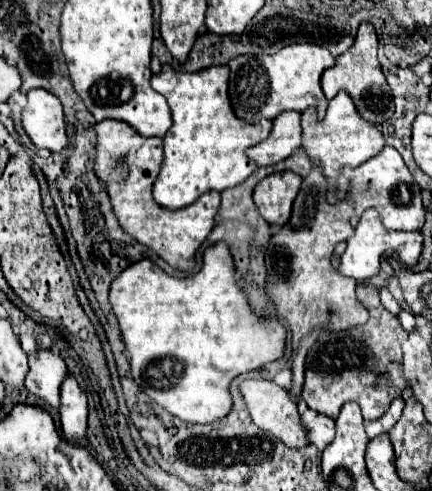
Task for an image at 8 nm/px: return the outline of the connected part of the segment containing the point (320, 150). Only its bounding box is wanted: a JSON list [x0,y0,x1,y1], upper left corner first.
[302,91,384,203]

